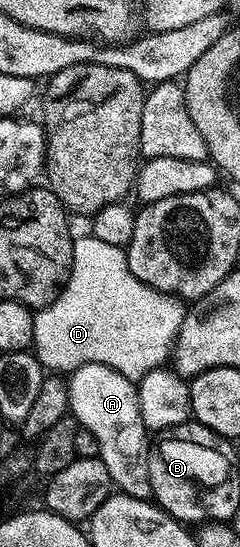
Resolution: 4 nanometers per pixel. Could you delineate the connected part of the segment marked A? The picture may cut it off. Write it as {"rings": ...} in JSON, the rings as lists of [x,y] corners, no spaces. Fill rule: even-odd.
{"rings":[[[87,362],[70,373],[67,388],[70,415],[99,440],[98,457],[106,465],[114,487],[122,494],[150,499],[151,438],[139,411],[136,383],[109,365]]]}

